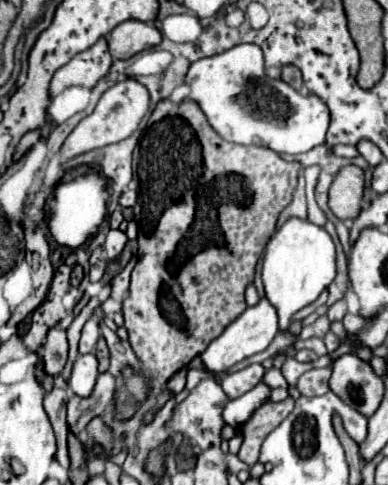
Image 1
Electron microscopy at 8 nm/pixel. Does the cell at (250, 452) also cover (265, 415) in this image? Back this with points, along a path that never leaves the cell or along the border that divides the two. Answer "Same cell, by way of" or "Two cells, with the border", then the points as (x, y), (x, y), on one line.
Same cell, by way of (250, 432)

